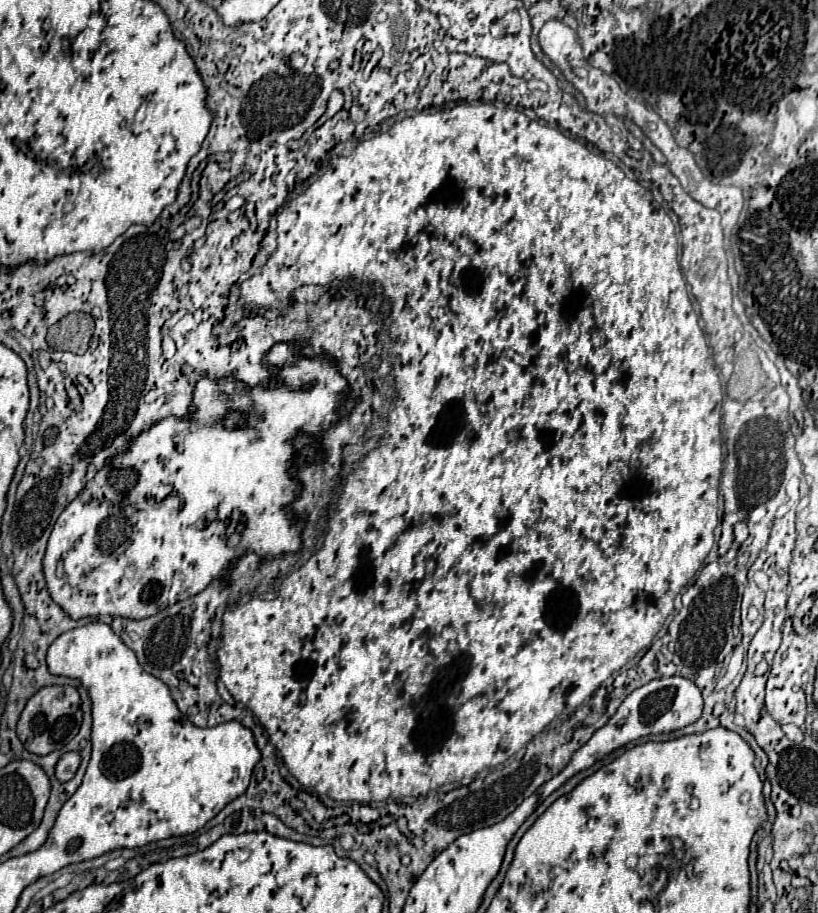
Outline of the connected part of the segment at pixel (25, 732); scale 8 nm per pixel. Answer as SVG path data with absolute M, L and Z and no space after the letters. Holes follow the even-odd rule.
M43 687L37 691L25 705L19 723L17 723L17 735L27 751L35 755L49 755L51 751L63 749L65 743L69 743L81 727L83 711L81 711L81 695L75 687ZM77 707L79 707L79 721L77 719Z

